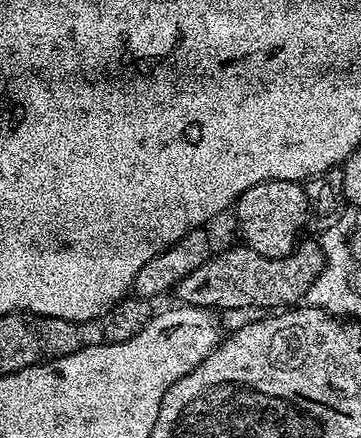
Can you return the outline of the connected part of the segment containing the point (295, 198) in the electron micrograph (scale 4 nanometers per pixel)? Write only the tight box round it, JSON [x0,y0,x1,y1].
[234,180,307,258]

